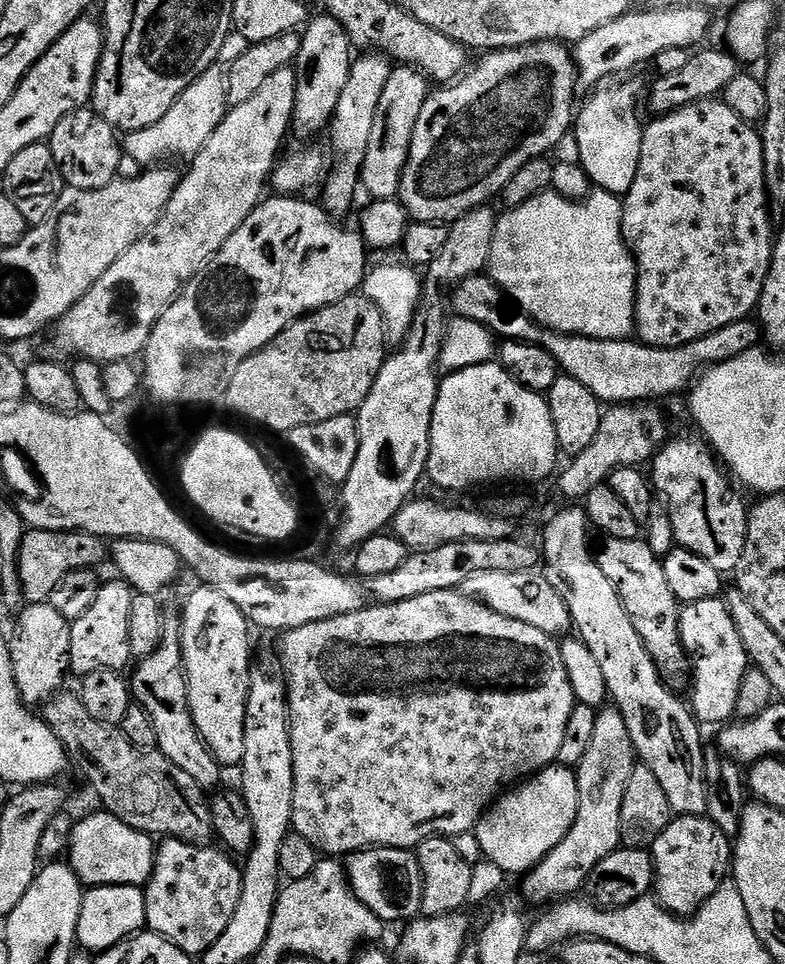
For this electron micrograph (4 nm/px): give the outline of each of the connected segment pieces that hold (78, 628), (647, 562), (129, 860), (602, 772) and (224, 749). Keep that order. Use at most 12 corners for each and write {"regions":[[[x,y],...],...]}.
{"regions":[[[101,583],[72,621],[70,669],[83,678],[123,673],[134,590]],[[600,534],[596,565],[614,582],[671,692],[692,661],[663,559],[643,539]],[[114,814],[76,820],[66,863],[81,885],[143,886],[157,841]],[[599,709],[574,768],[578,814],[523,877],[530,903],[579,893],[621,847],[637,763],[626,718]],[[218,590],[184,604],[180,649],[194,726],[243,765],[248,619]]]}

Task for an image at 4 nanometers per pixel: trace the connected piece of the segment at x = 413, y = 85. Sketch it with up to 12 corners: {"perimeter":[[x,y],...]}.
{"perimeter":[[396,66],[382,90],[360,184],[399,197],[429,77]]}

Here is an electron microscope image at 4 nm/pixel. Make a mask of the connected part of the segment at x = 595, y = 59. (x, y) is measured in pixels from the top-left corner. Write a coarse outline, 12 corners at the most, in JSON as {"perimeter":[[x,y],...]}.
{"perimeter":[[669,6],[627,12],[574,45],[592,90],[705,43],[713,13]]}

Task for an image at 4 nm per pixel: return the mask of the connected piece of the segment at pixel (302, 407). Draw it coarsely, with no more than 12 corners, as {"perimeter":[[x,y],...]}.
{"perimeter":[[363,294],[234,370],[226,401],[280,434],[355,413],[386,359]]}

